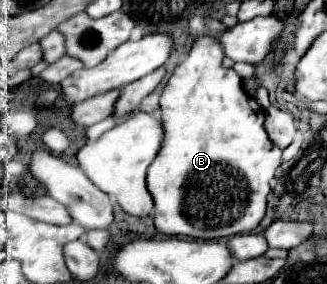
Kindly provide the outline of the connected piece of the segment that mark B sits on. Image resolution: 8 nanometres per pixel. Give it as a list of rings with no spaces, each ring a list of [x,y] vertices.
[[[213,35],[195,37],[191,51],[187,53],[185,61],[169,77],[167,85],[163,87],[161,99],[159,99],[159,103],[161,103],[161,123],[163,123],[163,147],[159,149],[159,155],[153,159],[153,163],[147,171],[147,187],[149,187],[149,193],[153,195],[153,201],[155,201],[153,223],[155,223],[157,231],[161,231],[165,235],[181,235],[181,237],[193,237],[193,239],[223,239],[223,237],[233,237],[237,233],[253,231],[265,215],[267,195],[271,193],[269,179],[273,179],[277,167],[281,165],[281,149],[275,143],[269,141],[269,137],[263,129],[263,121],[265,121],[263,107],[259,107],[257,101],[243,91],[241,77],[235,73],[235,69],[225,69],[223,59],[225,59],[223,45],[219,43],[217,37],[213,37]]]

